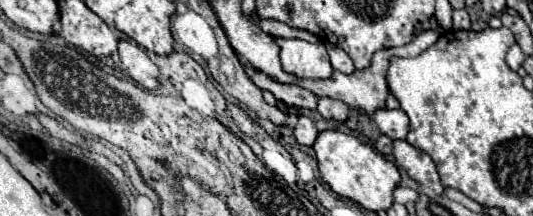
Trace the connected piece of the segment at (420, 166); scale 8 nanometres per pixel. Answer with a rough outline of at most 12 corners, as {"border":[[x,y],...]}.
{"border":[[395,141],[395,163],[411,179],[441,197],[431,157],[407,141]]}

